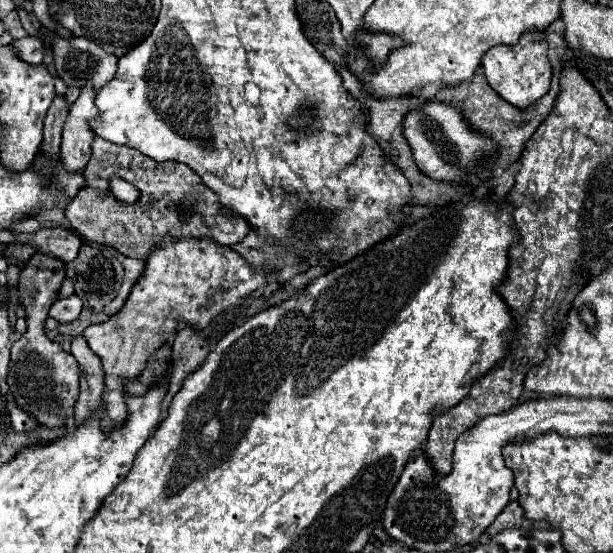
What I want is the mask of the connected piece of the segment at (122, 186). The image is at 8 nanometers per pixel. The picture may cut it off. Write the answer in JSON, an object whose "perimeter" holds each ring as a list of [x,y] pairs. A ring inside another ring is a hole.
{"perimeter":[[[112,176],[110,178],[110,188],[108,188],[108,196],[112,196],[116,202],[120,204],[128,204],[128,206],[134,206],[138,200],[140,200],[140,190],[126,182],[124,178],[120,176]]]}

